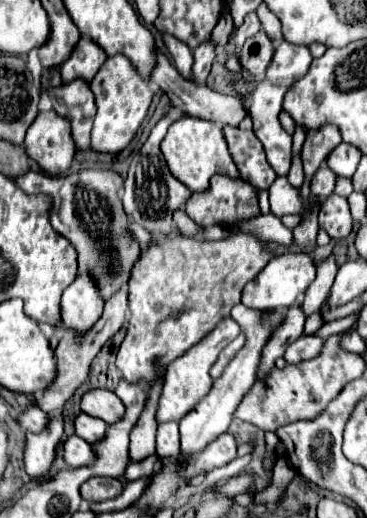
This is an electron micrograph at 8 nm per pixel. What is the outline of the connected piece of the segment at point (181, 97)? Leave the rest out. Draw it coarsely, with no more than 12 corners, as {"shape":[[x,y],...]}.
{"shape":[[156,49],[152,69],[173,121],[192,115],[238,127],[250,113],[240,97],[180,77]]}

